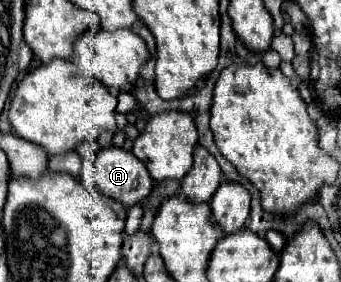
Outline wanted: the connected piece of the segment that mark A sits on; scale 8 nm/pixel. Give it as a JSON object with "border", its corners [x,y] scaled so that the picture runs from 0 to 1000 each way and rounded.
{"border":[[[293,528],[273,585],[287,677],[370,734],[405,727],[452,663],[452,635],[434,621],[422,578],[364,528]]]}

